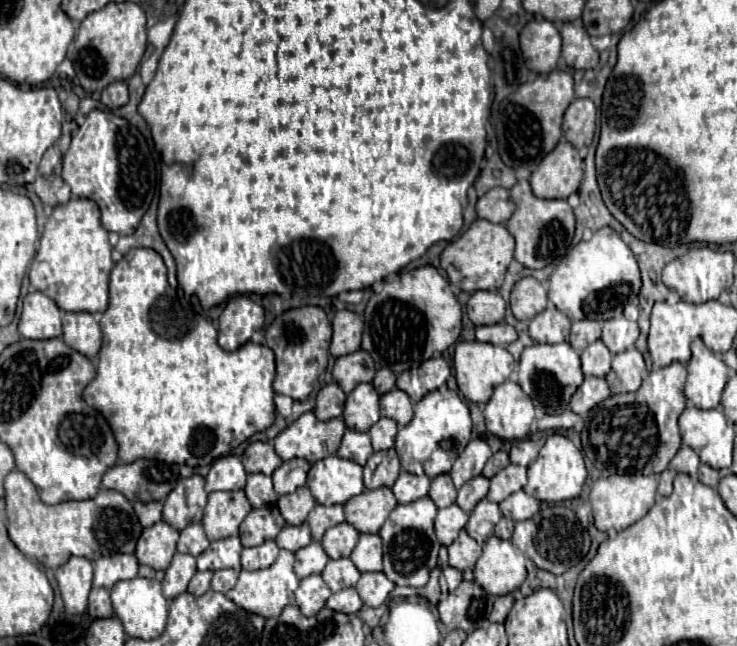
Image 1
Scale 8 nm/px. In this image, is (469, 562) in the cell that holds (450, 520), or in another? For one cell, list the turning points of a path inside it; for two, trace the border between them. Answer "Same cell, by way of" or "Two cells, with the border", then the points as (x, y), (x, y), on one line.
Two cells, with the border (447, 547), (451, 543), (453, 543), (453, 541), (455, 541), (455, 539), (457, 539), (457, 537), (459, 536), (459, 533), (462, 530), (464, 530)

